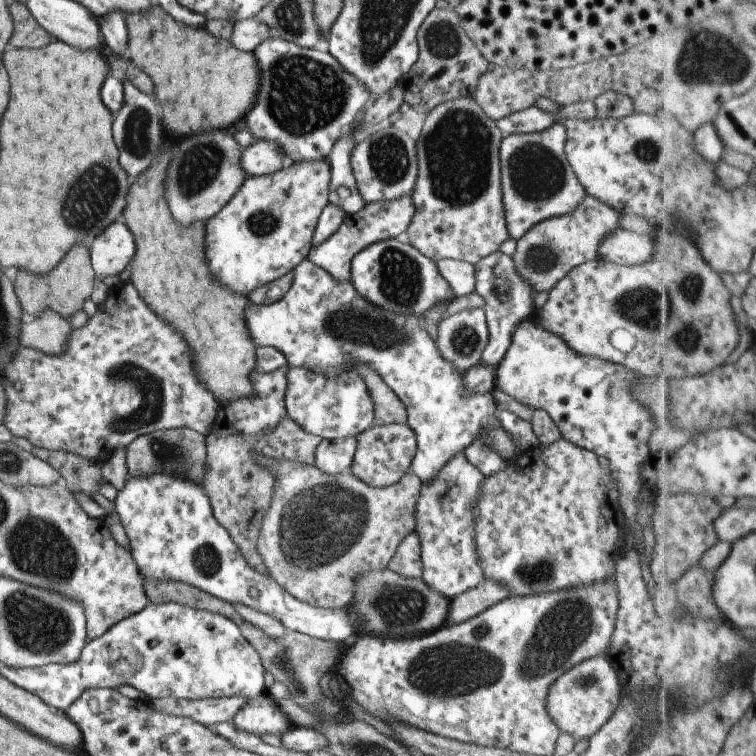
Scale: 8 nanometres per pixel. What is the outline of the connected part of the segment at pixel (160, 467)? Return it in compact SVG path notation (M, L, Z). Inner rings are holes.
M191 428L154 431L139 436L130 443L126 451L128 475L168 470L170 473L186 477L203 486L205 458L207 455L206 436Z

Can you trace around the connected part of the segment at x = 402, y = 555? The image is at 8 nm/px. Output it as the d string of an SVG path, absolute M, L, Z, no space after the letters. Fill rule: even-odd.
M416 532L402 539L387 568L413 579L423 576L421 542Z

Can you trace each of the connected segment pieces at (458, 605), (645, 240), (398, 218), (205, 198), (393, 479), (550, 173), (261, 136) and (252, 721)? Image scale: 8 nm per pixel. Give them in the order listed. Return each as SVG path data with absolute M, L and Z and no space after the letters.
M486 577L478 586L464 591L452 600L446 623L455 625L467 621L510 594L510 589Z
M616 228L600 242L598 255L604 261L622 266L636 266L652 260L654 256L654 240L645 234L636 234Z
M402 196L398 200L366 203L360 212L346 213L340 228L337 228L337 231L326 242L312 249L307 259L323 268L338 282L348 281L351 278L351 262L356 254L371 244L400 236L407 230L412 216L414 216L414 204L411 196Z
M224 130L200 132L178 144L171 152L170 166L164 182L164 200L177 223L204 223L222 211L247 180L246 172L240 166L243 149Z
M405 424L372 426L356 438L358 446L353 456L350 472L357 479L373 487L387 487L402 480L417 453L417 440L414 432Z
M554 123L543 132L504 137L499 149L500 185L504 200L505 226L509 238L518 240L535 224L554 216L572 214L587 194L566 158L566 128Z
M271 37L260 42L252 54L258 64L260 83L256 102L243 120L254 134L254 140L274 142L278 148L282 148L289 163L326 161L334 144L354 122L357 113L364 111L370 102L368 88L364 88L356 76L344 72L338 60L323 47L310 49L279 37Z
M267 693L255 699L248 699L246 706L232 718L232 724L236 726L236 730L250 732L258 738L266 734L281 737L295 727L290 718L286 718L286 714L280 710L273 697Z

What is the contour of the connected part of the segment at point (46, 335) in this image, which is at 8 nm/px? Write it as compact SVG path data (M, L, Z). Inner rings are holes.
M46 307L37 317L22 320L19 343L55 355L67 345L71 330L68 319Z

